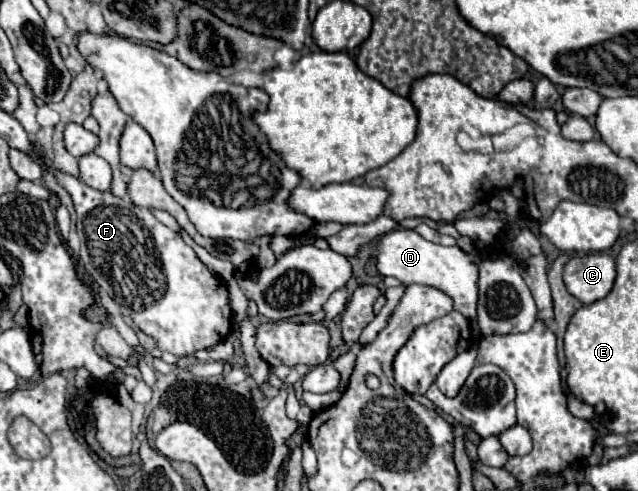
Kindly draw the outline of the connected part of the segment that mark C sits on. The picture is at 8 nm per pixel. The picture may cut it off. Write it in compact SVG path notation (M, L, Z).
M608 254L574 256L564 268L566 288L582 304L592 304L606 298L614 286L614 278L614 258Z

